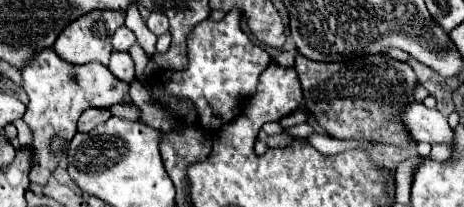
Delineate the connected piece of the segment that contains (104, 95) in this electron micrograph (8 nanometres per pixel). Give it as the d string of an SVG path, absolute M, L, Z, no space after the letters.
M53 48L39 50L35 56L27 60L23 68L19 68L23 76L23 90L29 96L27 112L23 116L23 122L33 132L33 142L27 146L31 154L31 170L29 180L33 184L45 186L49 178L53 176L53 170L59 166L59 162L67 156L65 152L53 152L51 144L55 138L61 138L65 142L71 142L71 138L77 132L77 120L87 108L95 108L99 104L105 104L105 108L121 102L121 94L129 90L127 82L117 82L107 66L101 62L89 62L89 64L71 64L55 54Z

